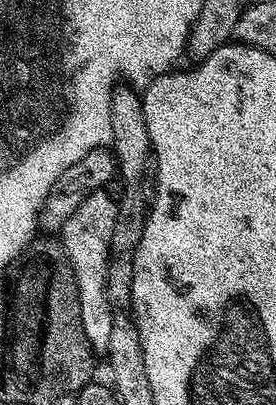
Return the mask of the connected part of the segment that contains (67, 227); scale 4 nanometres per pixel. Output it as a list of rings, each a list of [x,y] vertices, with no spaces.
[[[105,189],[97,190],[92,192],[92,196],[88,196],[88,200],[84,200],[84,204],[80,204],[80,208],[76,208],[76,212],[72,212],[72,216],[68,216],[60,231],[60,241],[68,256],[68,264],[72,268],[78,289],[80,324],[84,328],[86,342],[94,352],[106,351],[116,321],[115,311],[106,295],[106,277],[110,263],[112,228],[116,228],[117,211],[117,201],[108,197]]]

